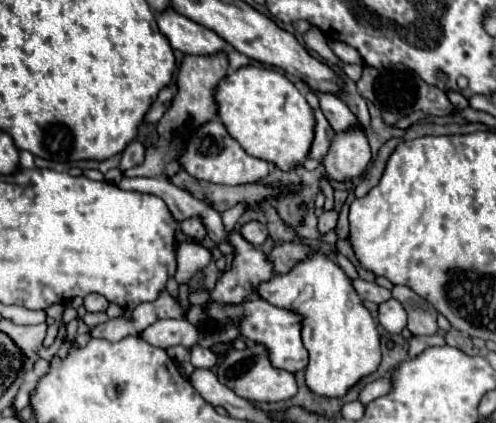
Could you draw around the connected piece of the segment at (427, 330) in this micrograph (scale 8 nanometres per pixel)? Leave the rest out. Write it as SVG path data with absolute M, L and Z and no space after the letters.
M404 285L392 287L392 297L406 309L408 313L408 331L412 335L434 335L436 325L436 309L428 301L424 301L420 295L416 295L412 289Z

